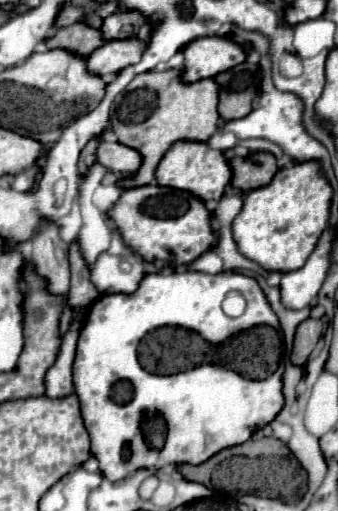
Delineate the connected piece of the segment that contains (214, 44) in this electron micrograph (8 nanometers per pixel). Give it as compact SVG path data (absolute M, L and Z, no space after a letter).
M204 36L188 44L184 50L184 80L198 82L200 78L214 78L246 60L240 44L224 36Z

